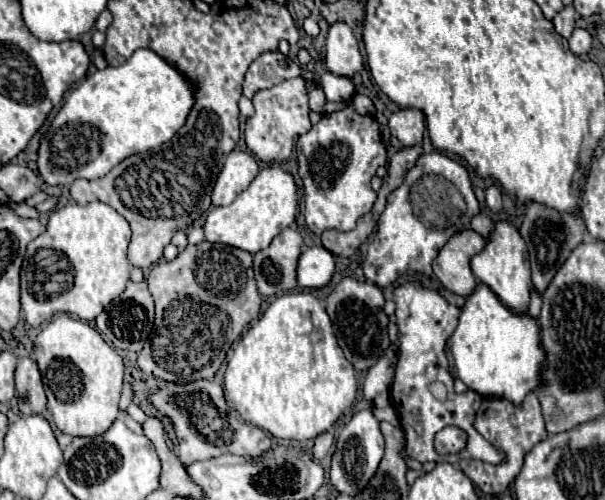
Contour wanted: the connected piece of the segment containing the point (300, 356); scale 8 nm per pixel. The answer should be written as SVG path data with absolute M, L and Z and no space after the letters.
M309 291L283 293L263 313L263 317L241 337L225 375L225 393L243 421L249 421L277 439L307 441L329 431L339 415L353 403L357 395L357 377L353 365L343 357L331 331L331 321Z

